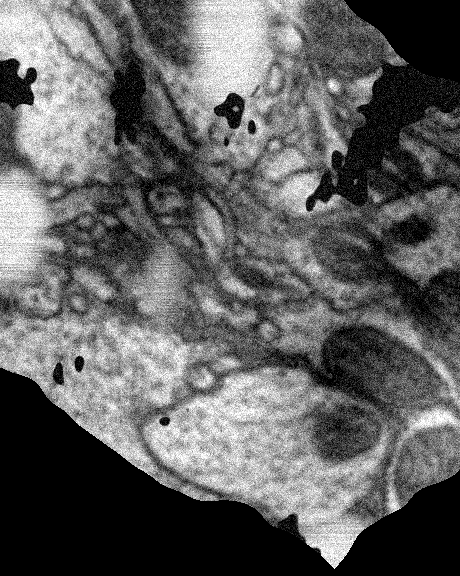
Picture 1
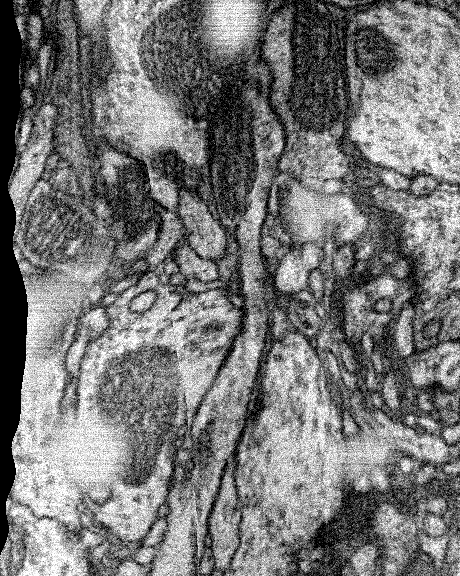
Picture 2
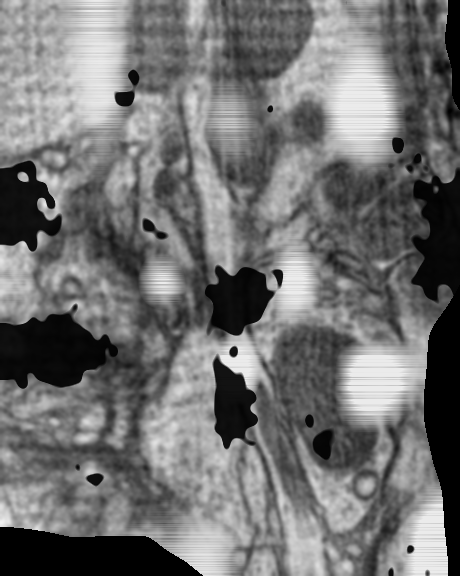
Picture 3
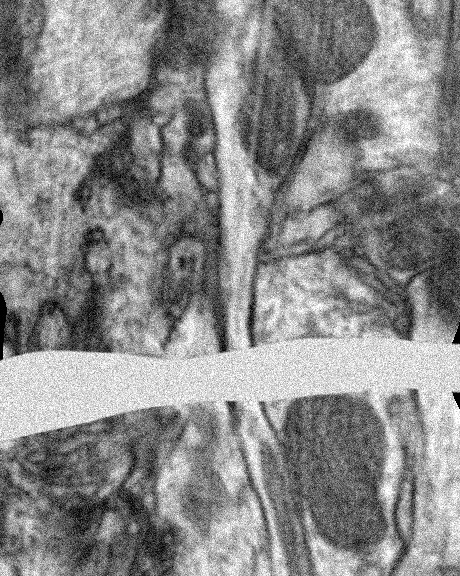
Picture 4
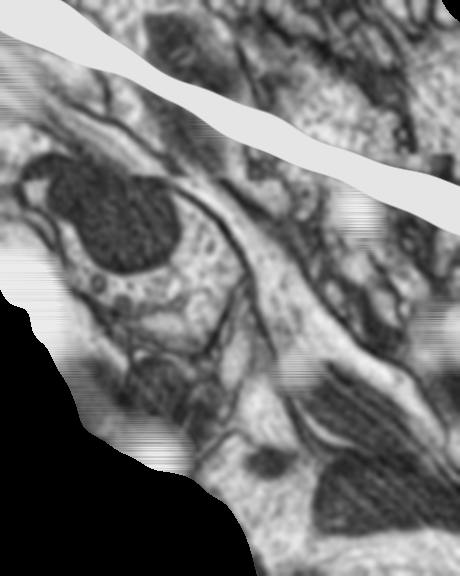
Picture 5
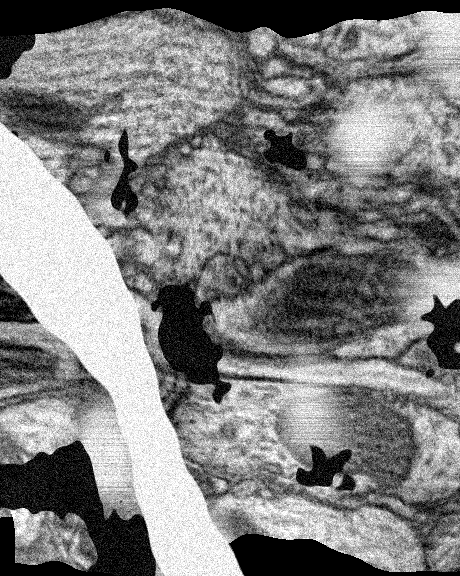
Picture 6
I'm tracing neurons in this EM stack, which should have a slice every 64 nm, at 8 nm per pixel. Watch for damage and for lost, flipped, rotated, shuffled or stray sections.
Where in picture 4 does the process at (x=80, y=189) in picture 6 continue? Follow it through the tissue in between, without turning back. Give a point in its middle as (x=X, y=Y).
(x=111, y=113)

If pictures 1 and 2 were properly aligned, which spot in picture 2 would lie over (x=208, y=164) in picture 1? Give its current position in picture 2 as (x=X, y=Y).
(x=250, y=312)

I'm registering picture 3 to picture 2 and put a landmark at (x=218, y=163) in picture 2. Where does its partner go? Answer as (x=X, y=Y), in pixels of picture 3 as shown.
(x=250, y=124)

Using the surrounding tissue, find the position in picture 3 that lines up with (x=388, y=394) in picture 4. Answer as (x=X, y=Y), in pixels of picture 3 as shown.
(x=371, y=330)

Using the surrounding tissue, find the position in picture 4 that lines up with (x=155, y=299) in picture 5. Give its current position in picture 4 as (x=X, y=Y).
(x=346, y=309)

